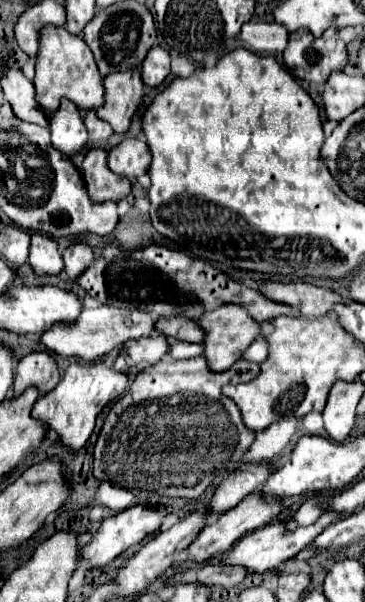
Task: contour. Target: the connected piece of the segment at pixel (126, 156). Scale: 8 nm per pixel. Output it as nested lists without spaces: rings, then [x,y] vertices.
[[[127,137],[121,141],[115,149],[109,151],[109,169],[117,175],[123,175],[127,179],[137,179],[139,175],[145,175],[149,171],[151,153],[143,139]]]

